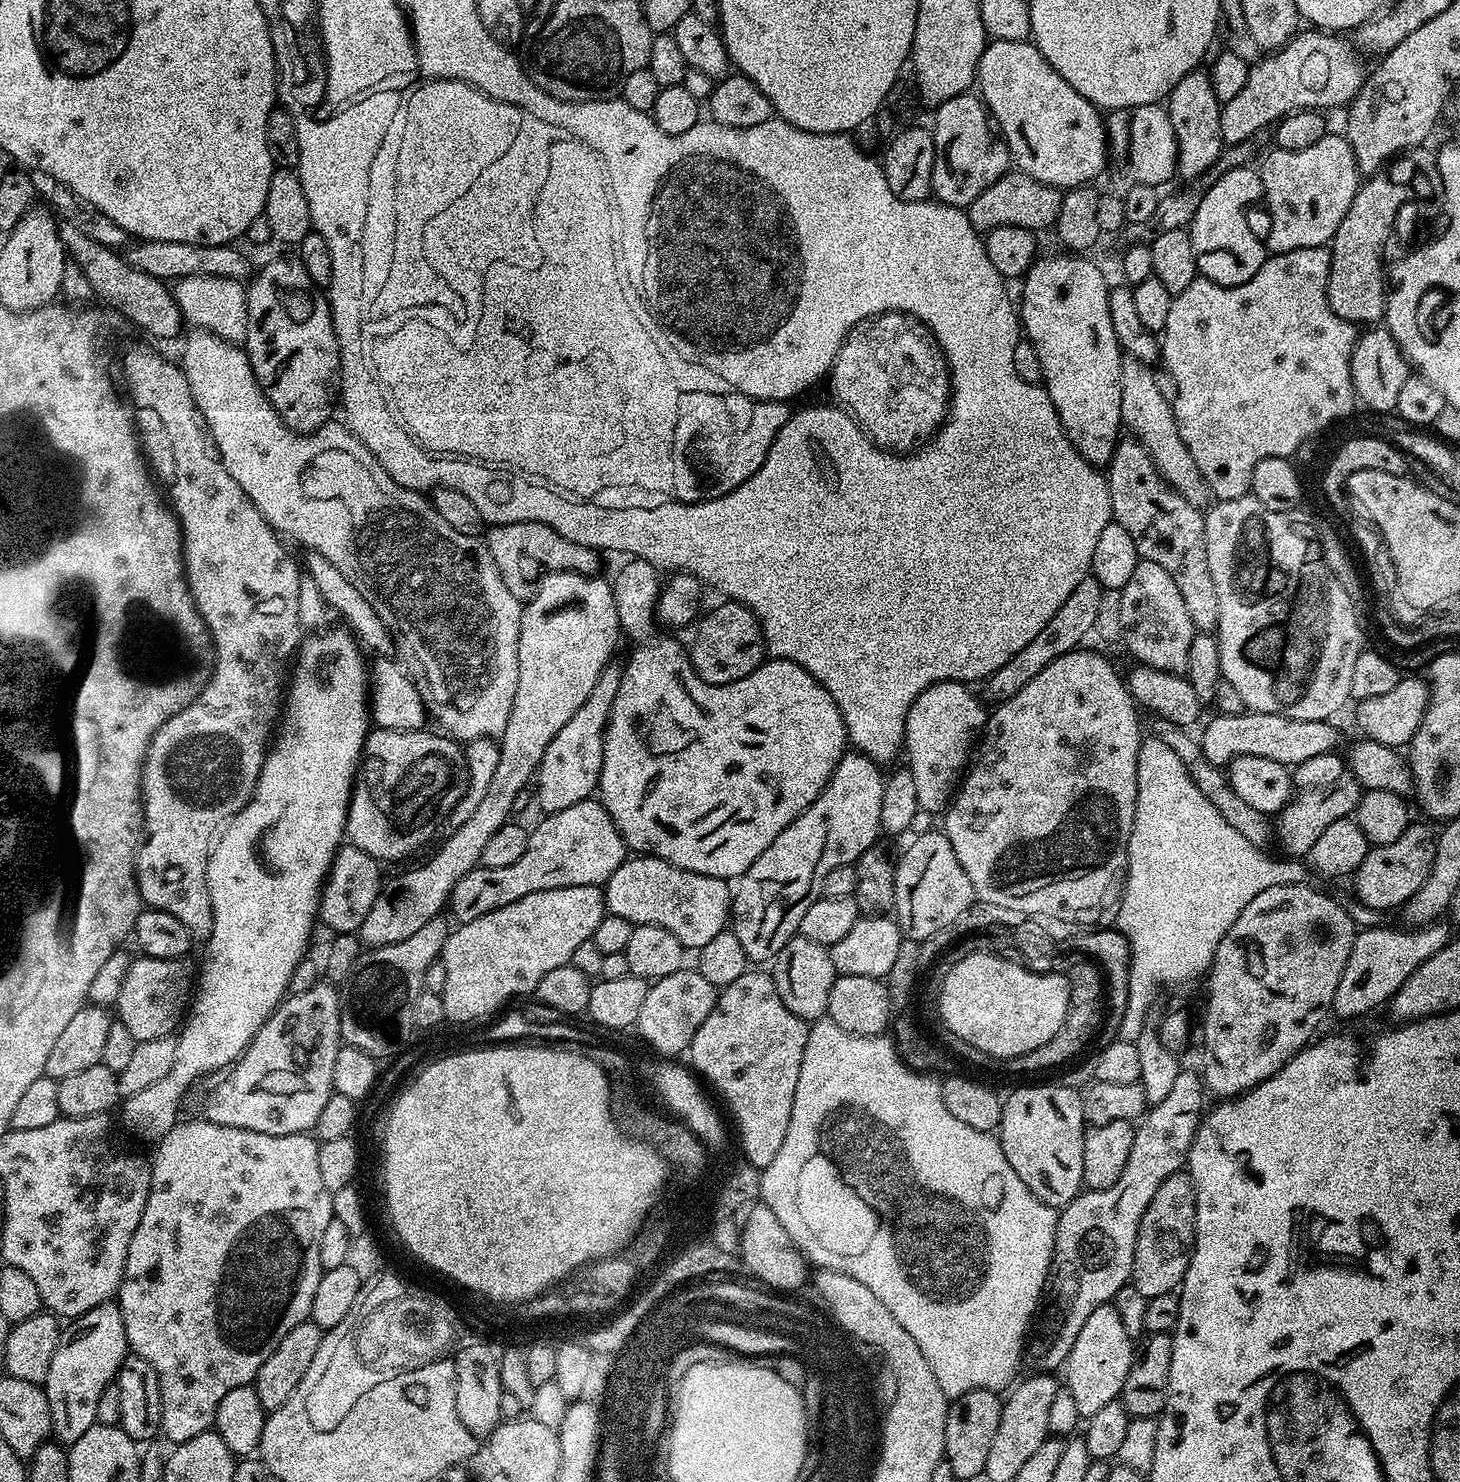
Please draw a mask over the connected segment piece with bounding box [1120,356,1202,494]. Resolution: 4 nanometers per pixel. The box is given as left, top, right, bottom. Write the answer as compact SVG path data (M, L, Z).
M1124 356L1120 362L1120 381L1122 382L1122 406L1120 418L1125 429L1128 428L1133 437L1150 454L1156 469L1164 476L1165 482L1177 492L1192 494L1201 487L1200 471L1194 466L1194 458L1190 458L1190 450L1186 450L1186 442L1182 442L1182 434L1178 434L1178 422L1174 422L1174 410L1169 393L1160 389L1153 369L1147 364L1138 362L1132 356Z

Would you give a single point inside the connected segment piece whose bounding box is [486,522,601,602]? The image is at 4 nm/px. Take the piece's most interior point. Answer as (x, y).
(525, 552)

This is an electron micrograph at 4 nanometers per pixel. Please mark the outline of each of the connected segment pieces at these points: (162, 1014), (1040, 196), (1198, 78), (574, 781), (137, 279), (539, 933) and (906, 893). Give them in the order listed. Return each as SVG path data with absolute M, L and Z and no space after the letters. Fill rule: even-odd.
M146 955L133 959L114 1012L119 1023L124 1024L138 1042L171 1036L181 1027L194 999L194 976L192 980L190 961L188 958L167 960Z
M1009 170L1002 178L998 178L998 182L994 182L994 186L978 194L978 198L974 198L974 202L968 205L966 211L973 227L980 234L993 232L1000 226L1051 229L1058 218L1058 210L1062 210L1063 197L1064 192L1061 189L1038 182L1025 172Z
M1204 70L1186 74L1186 78L1182 78L1182 82L1178 82L1178 86L1174 86L1174 90L1168 95L1166 107L1177 142L1176 170L1179 179L1184 179L1184 182L1199 181L1201 176L1213 171L1220 153L1226 147L1220 121L1222 102L1214 94L1211 75Z
M619 667L604 668L598 682L594 682L594 690L590 690L590 698L578 706L574 718L570 718L570 722L566 722L566 726L554 734L554 742L546 746L546 754L542 754L542 762L534 777L536 800L540 803L541 813L566 810L566 806L589 799L597 791L604 757L604 732L608 729L608 719L618 694L620 673Z
M60 220L58 227L65 253L78 266L82 266L82 274L86 274L86 282L90 282L93 297L97 301L105 300L100 302L117 313L120 311L130 323L137 324L142 331L160 340L172 340L179 334L182 325L180 308L176 305L173 289L165 281L142 274L142 270L130 266L119 251L94 242L94 238L86 238L86 234L82 234L82 230L78 230L71 222Z
M591 884L538 890L534 894L526 894L526 898L518 898L518 902L510 902L510 906L482 914L482 918L474 918L474 922L460 924L457 932L455 929L444 943L442 953L442 963L446 966L446 986L442 993L445 1021L468 1024L483 1016L495 1017L507 1000L524 996L527 992L528 995L535 993L538 982L542 982L550 970L558 970L558 966L569 963L574 950L578 950L582 942L591 940L604 915L604 893L597 885Z
M940 830L922 833L905 850L904 857L895 861L893 888L894 916L900 931L907 939L917 942L950 926L977 899L966 870L962 870L962 862L958 862L958 854L954 854L954 846L950 846Z

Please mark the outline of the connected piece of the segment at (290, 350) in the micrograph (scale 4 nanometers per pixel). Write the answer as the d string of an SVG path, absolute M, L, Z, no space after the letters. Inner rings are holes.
M292 258L292 260L272 260L259 272L260 269L251 277L250 283L246 288L248 294L248 329L246 330L246 338L242 342L242 347L248 353L248 361L254 370L256 380L260 384L260 389L264 391L264 396L270 402L270 406L274 406L274 410L280 415L285 426L291 432L301 434L316 432L322 425L329 423L333 419L332 407L335 404L337 407L338 404L338 389L340 387L340 343L334 330L332 308L328 305L328 297L325 289L312 281L310 274L306 274L306 266L302 266L302 262L298 258Z

